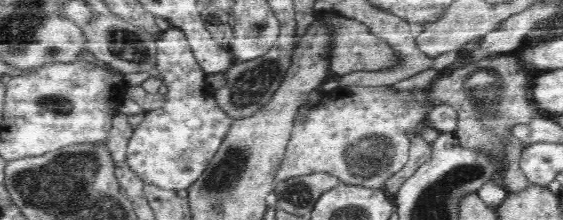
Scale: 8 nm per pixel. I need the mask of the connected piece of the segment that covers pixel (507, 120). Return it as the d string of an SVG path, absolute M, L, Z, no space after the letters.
M516 53L492 55L480 61L469 63L468 65L452 70L449 75L436 78L428 87L429 99L434 105L448 104L456 109L458 113L458 129L454 133L459 144L464 149L475 149L491 157L497 165L497 170L489 181L495 181L500 187L503 187L505 170L508 168L508 159L504 152L504 141L510 141L515 146L522 144L511 133L514 125L526 125L530 119L538 113L534 101L530 98L530 75L526 73L526 67L520 63Z

